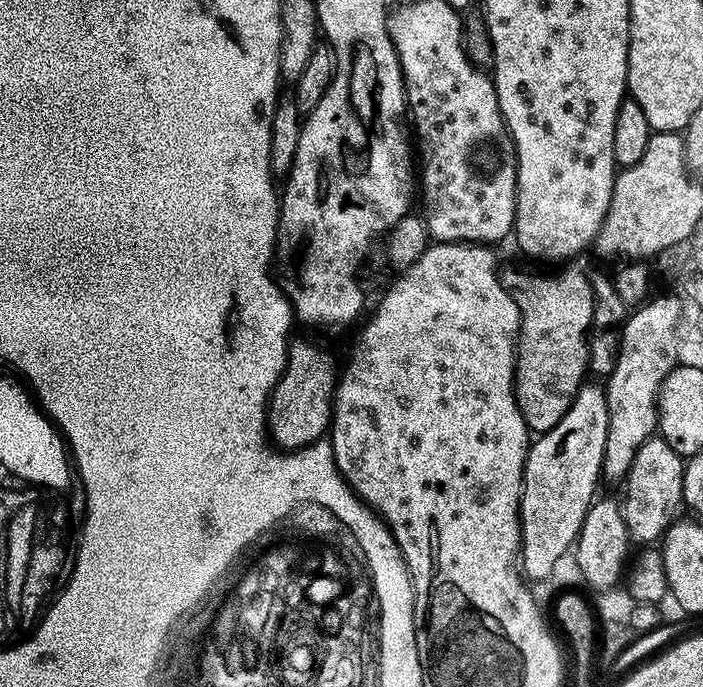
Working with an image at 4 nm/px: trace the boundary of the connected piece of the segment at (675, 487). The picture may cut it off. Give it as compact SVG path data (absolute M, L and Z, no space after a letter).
M659 436L649 437L639 448L624 479L624 500L620 504L628 538L633 545L651 545L667 531L673 519L672 514L683 501L684 465L683 457L671 450L669 444Z

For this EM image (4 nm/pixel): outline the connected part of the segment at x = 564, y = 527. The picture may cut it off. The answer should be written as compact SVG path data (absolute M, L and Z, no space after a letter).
M591 382L581 384L570 410L566 410L566 414L562 414L562 418L553 429L539 433L531 441L528 449L528 457L524 463L522 494L520 495L518 563L523 575L529 581L544 580L548 575L556 572L556 561L575 545L576 538L580 535L588 507L594 503L594 497L597 495L597 493L595 494L596 483L601 483L602 480L606 434L610 430L610 410L605 385L600 382L592 383L596 384L591 384Z

